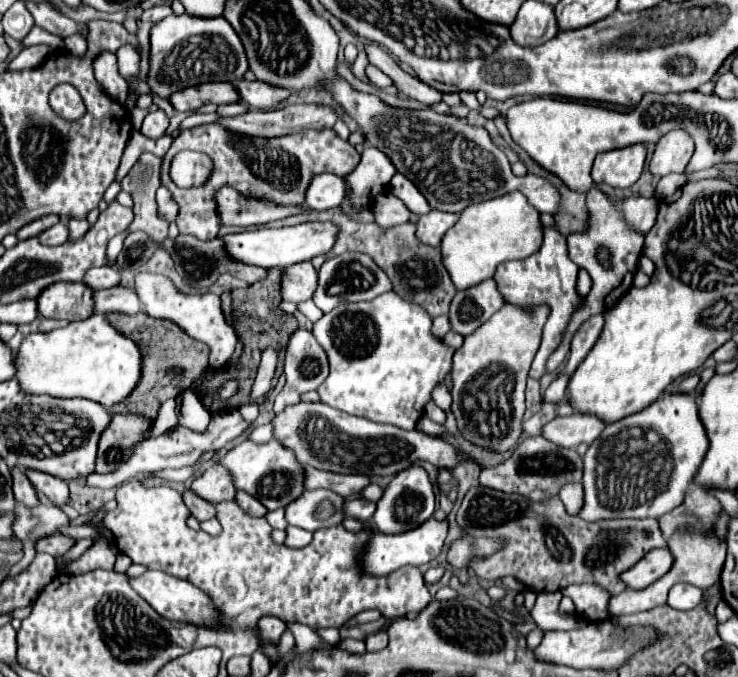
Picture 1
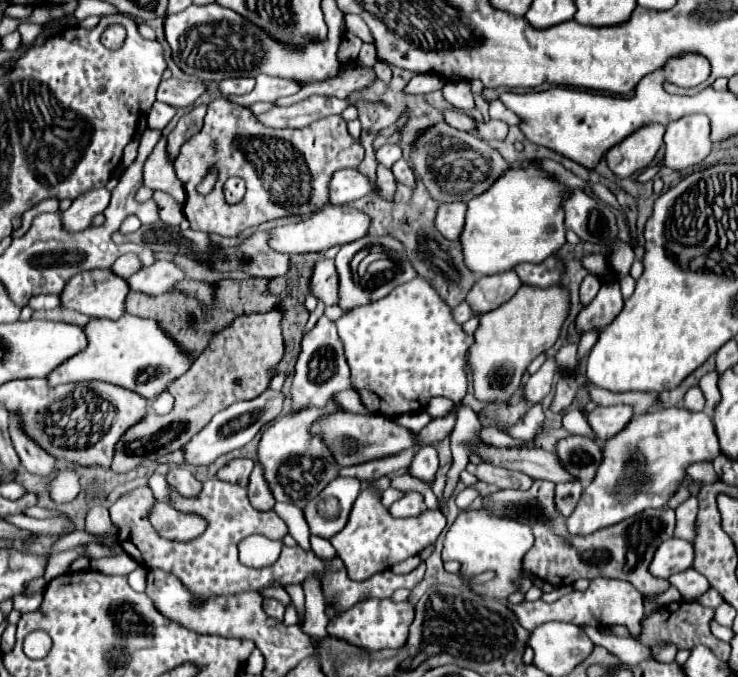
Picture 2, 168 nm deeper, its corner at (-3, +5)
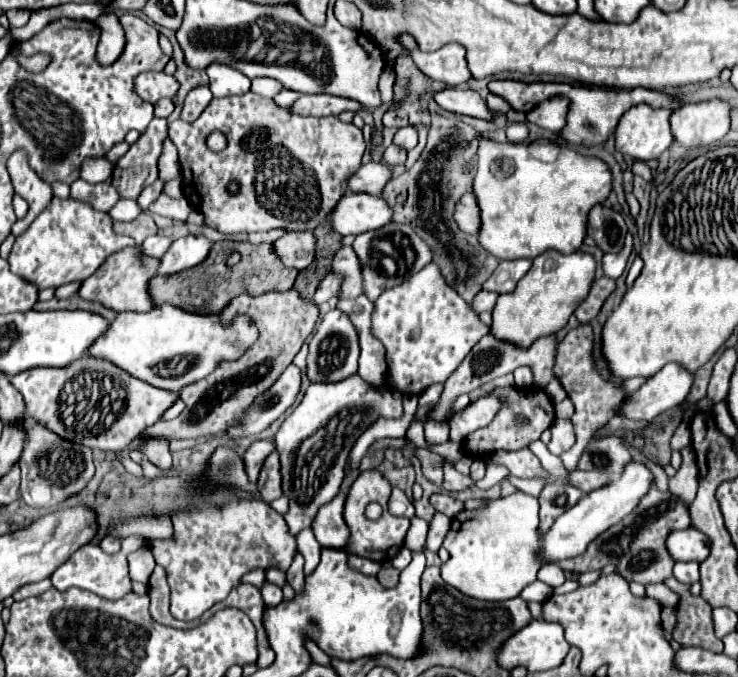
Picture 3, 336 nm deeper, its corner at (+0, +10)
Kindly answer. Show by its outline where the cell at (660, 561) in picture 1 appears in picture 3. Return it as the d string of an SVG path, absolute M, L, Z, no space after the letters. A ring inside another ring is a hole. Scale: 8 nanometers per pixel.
M696 528L672 532L666 542L672 558L680 562L688 562L688 560L702 562L708 558L708 552L710 552L708 538L702 536L702 532L696 532Z

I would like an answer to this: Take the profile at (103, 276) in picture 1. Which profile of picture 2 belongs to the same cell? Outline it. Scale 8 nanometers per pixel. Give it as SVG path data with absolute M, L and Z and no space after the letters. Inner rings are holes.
M133 253L119 257L119 259L111 265L111 273L119 275L119 277L123 277L123 279L127 279L131 273L137 273L139 269L141 269L141 263L139 263L137 255L133 255Z

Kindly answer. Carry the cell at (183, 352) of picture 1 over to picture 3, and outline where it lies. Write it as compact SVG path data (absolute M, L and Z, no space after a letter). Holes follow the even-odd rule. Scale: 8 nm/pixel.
M216 242L208 254L208 258L198 264L196 268L184 270L176 276L156 276L150 280L150 294L156 304L170 302L190 312L200 314L218 314L222 312L230 300L240 296L242 292L248 292L252 296L266 294L270 290L286 292L294 286L294 280L298 276L296 268L286 268L280 258L276 256L272 244L248 244L248 242ZM230 252L238 252L242 260L236 266L226 266L226 256Z

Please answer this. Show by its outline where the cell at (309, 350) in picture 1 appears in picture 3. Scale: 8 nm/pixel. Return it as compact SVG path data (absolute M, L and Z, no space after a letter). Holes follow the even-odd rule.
M338 308L330 310L322 316L320 324L316 326L312 340L310 340L310 354L308 354L308 378L312 382L338 382L358 372L358 332L350 320L350 316Z

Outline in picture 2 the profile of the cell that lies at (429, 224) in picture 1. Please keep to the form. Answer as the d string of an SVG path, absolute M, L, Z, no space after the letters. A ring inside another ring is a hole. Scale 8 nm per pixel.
M441 203L435 217L435 229L443 233L443 237L447 239L459 239L465 221L465 211L467 211L465 203L447 203L447 205Z

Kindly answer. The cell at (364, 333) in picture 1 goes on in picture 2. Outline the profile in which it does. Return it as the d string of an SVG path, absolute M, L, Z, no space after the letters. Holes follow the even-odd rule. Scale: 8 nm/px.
M415 277L409 283L395 287L387 297L373 301L371 305L361 305L345 311L335 321L339 339L343 341L343 351L351 367L351 387L357 391L361 403L373 411L387 417L397 417L407 411L423 411L431 397L447 397L455 403L467 393L467 363L465 353L473 343L471 335L465 335L461 325L451 317L451 309L443 303L437 291Z

